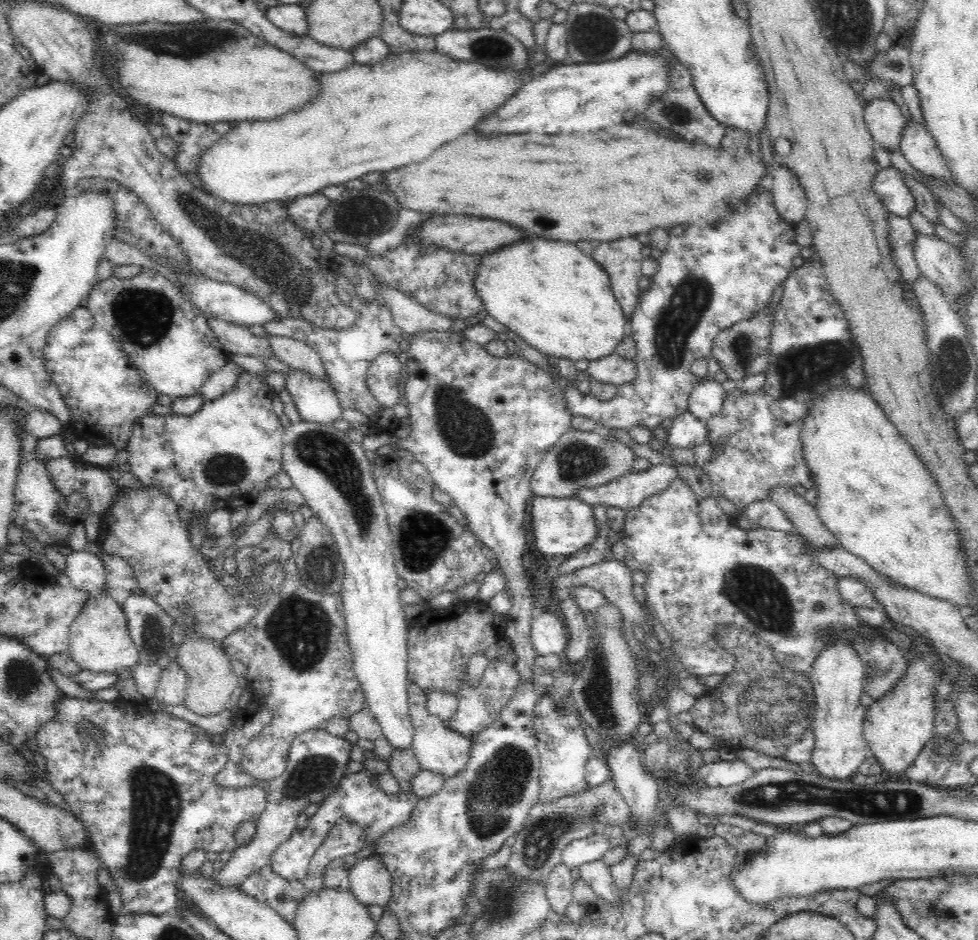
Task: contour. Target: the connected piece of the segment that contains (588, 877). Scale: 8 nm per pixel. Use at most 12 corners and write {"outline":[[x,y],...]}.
{"outline":[[606,862],[579,868],[597,898],[616,906],[620,893]]}

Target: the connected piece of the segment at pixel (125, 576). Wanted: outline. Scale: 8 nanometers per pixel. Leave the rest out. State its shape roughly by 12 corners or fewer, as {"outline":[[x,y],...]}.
{"outline":[[88,541],[85,549],[102,559],[107,588],[137,590],[133,568]]}

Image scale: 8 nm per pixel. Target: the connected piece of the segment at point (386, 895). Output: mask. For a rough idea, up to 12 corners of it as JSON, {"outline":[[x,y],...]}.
{"outline":[[376,855],[350,869],[350,891],[367,907],[386,907],[390,871]]}

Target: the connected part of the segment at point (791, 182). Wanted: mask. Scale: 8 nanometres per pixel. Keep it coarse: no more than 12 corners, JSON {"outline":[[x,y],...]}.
{"outline":[[784,166],[769,191],[782,220],[805,219],[806,195]]}

